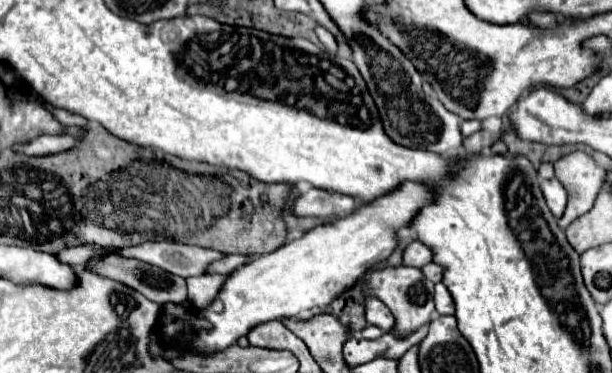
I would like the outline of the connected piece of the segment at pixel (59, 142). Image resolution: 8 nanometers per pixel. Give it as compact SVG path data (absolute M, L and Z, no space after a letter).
M64 135L60 137L40 137L24 147L16 147L16 151L22 151L26 155L52 155L56 151L64 151L76 145L76 139L68 139Z

